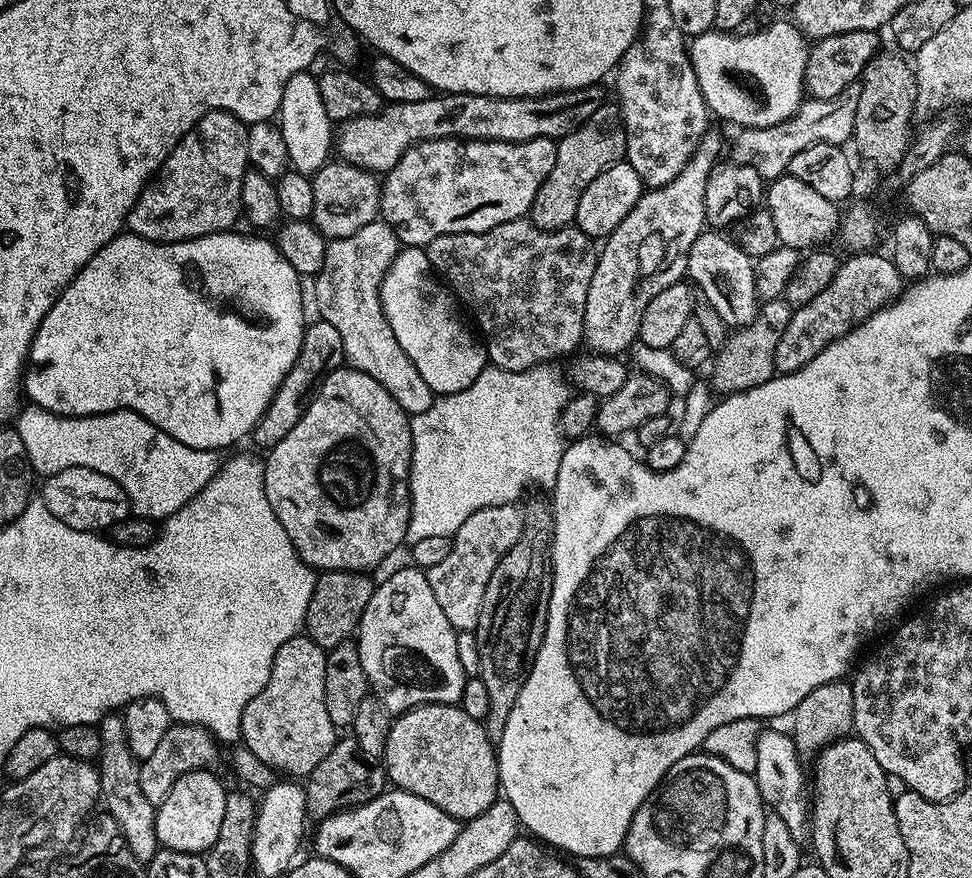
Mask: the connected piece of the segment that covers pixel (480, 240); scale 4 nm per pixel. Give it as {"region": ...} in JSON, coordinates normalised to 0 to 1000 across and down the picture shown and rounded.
{"region":[[[536,248],[516,253],[516,257],[499,264],[452,269],[438,279],[438,286],[445,306],[456,315],[472,345],[490,359],[489,372],[496,379],[505,418],[536,424],[572,412],[575,405],[587,407],[592,396],[602,391],[603,334],[607,330],[607,317],[611,317],[615,290],[609,278],[610,270],[598,260],[585,257],[563,264],[546,249]]]}

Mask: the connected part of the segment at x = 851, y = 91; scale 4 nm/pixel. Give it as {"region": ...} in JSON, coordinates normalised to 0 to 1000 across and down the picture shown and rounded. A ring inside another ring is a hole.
{"region":[[[884,95],[870,98],[866,107],[858,107],[858,112],[849,114],[828,113],[809,139],[800,139],[796,144],[784,144],[783,146],[766,146],[757,159],[756,181],[763,187],[770,187],[787,207],[799,205],[810,197],[813,189],[813,180],[817,175],[829,171],[829,166],[838,164],[871,165],[877,159],[879,148],[879,134],[883,125]],[[871,162],[871,163],[870,163]]]}

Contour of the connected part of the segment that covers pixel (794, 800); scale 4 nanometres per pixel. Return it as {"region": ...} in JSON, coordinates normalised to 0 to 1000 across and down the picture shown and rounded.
{"region":[[[787,828],[780,841],[780,872],[777,877],[778,894],[790,925],[800,927],[809,936],[813,950],[826,958],[833,948],[833,911],[827,908],[827,875],[819,846],[810,833]]]}

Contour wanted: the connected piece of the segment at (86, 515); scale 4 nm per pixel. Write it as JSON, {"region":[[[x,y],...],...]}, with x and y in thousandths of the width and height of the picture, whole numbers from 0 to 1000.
{"region":[[[69,533],[48,543],[44,550],[45,574],[57,588],[64,590],[68,599],[76,599],[76,604],[103,608],[134,587],[132,564],[128,562],[126,554],[121,554],[121,549],[117,549],[117,544],[109,544],[109,540],[101,540],[92,533]]]}

